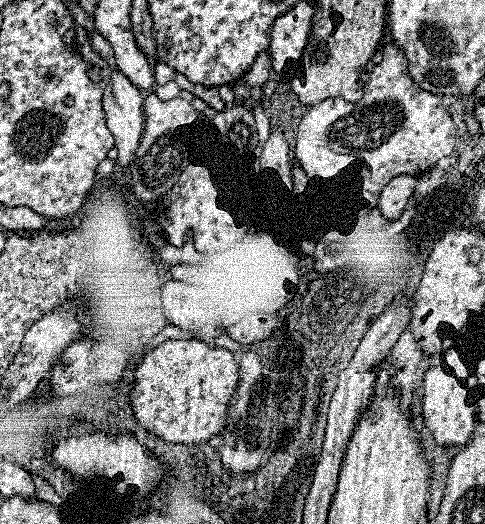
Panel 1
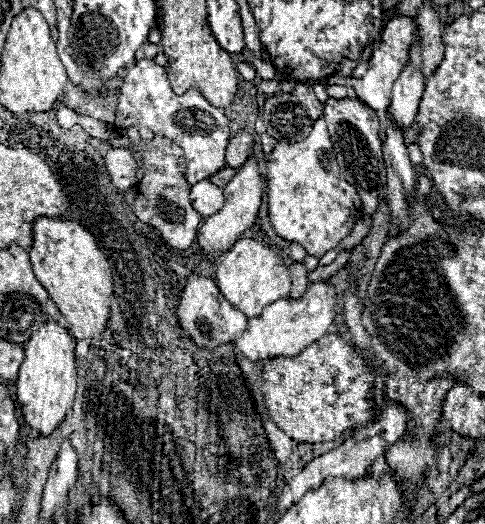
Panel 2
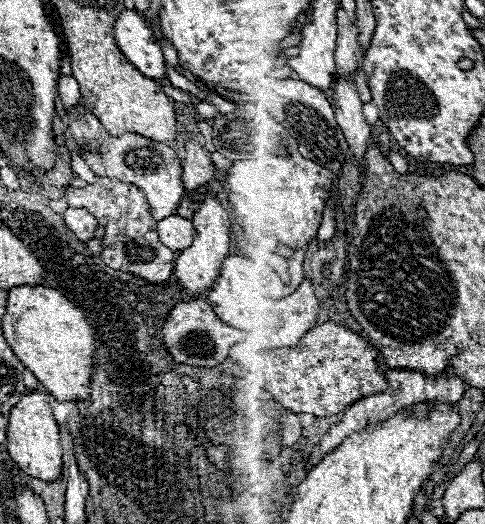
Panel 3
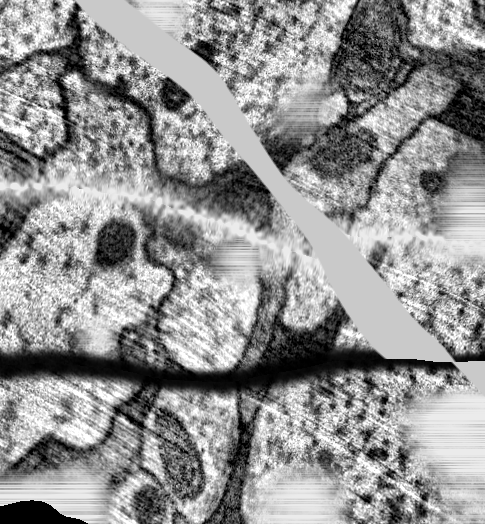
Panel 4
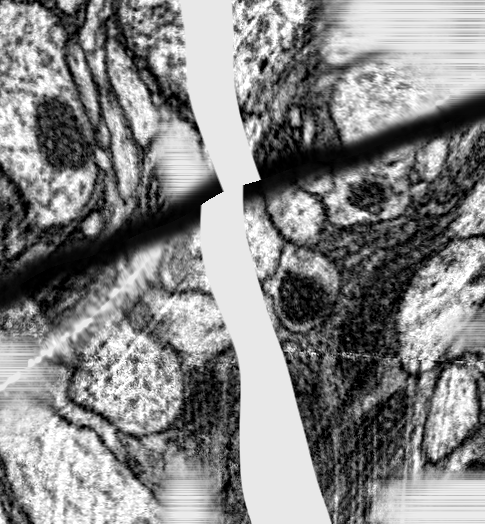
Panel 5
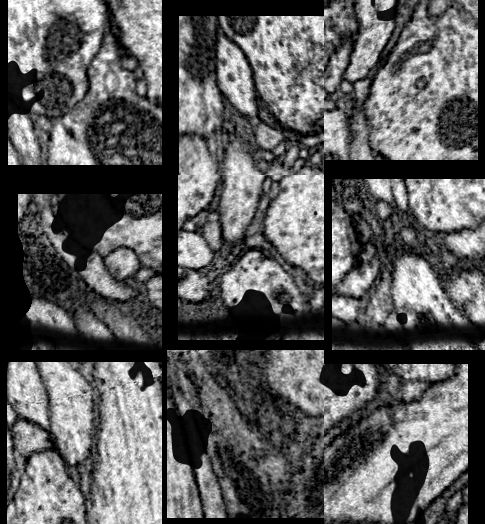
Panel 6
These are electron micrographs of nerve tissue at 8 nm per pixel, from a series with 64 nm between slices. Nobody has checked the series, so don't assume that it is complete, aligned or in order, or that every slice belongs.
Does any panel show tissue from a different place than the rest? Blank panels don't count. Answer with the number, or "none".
4

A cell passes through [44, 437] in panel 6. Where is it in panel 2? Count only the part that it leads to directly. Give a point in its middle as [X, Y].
[7, 360]

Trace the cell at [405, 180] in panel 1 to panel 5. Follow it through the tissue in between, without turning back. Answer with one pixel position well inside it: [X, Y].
[429, 161]

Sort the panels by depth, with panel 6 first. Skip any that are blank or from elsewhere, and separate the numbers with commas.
6, 1, 2, 3, 5

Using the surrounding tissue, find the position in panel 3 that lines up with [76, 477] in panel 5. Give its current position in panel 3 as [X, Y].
[379, 454]

